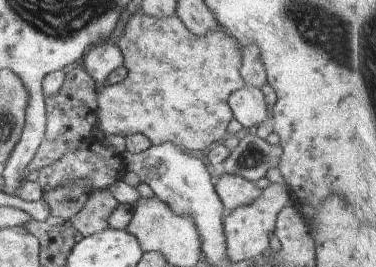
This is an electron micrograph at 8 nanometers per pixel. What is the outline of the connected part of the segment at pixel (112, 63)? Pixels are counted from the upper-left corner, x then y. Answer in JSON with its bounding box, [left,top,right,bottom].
[81,43,123,87]

